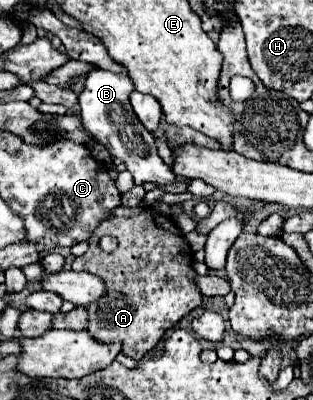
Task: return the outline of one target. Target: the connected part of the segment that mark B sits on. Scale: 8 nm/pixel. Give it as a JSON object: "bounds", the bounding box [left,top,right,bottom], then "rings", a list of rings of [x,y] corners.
{"bounds":[79,70,175,186],"rings":[[[93,70],[93,74],[87,76],[85,88],[79,94],[79,106],[81,106],[81,124],[89,134],[101,142],[111,156],[119,158],[125,168],[133,174],[135,184],[145,184],[153,182],[159,186],[165,186],[175,180],[175,174],[165,166],[161,156],[157,154],[155,138],[153,134],[141,124],[141,120],[135,116],[131,104],[129,104],[129,94],[135,90],[133,82],[129,76],[123,74],[113,74],[107,70]]]}

